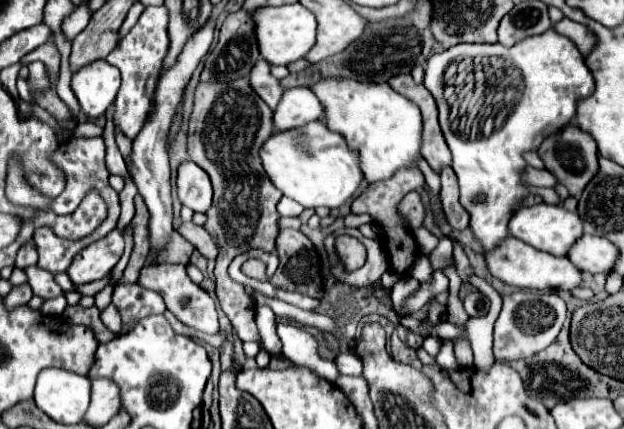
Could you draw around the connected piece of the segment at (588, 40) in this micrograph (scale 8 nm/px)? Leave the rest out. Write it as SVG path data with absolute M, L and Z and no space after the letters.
M567 17L563 21L559 21L559 23L555 23L555 29L561 35L569 37L577 45L577 49L581 51L583 57L587 57L595 49L595 45L597 45L597 37L593 35L593 31L589 31L585 25L575 23L575 21L567 19Z

